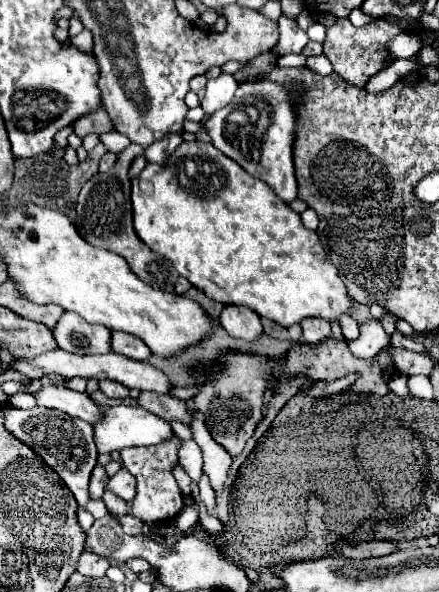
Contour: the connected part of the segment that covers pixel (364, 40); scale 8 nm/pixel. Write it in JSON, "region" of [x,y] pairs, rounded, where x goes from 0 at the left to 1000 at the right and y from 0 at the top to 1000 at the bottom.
{"region":[[[774,30],[743,54],[738,91],[752,98],[765,125],[774,125],[788,139],[797,139],[806,145],[829,145],[843,128],[852,128],[856,122],[866,122],[866,115],[875,115],[879,105],[897,101],[897,95],[884,88],[884,71],[897,68],[916,54],[925,54],[925,51],[911,47],[907,41],[879,37],[875,30],[829,41],[825,47],[806,47],[793,30]]]}

